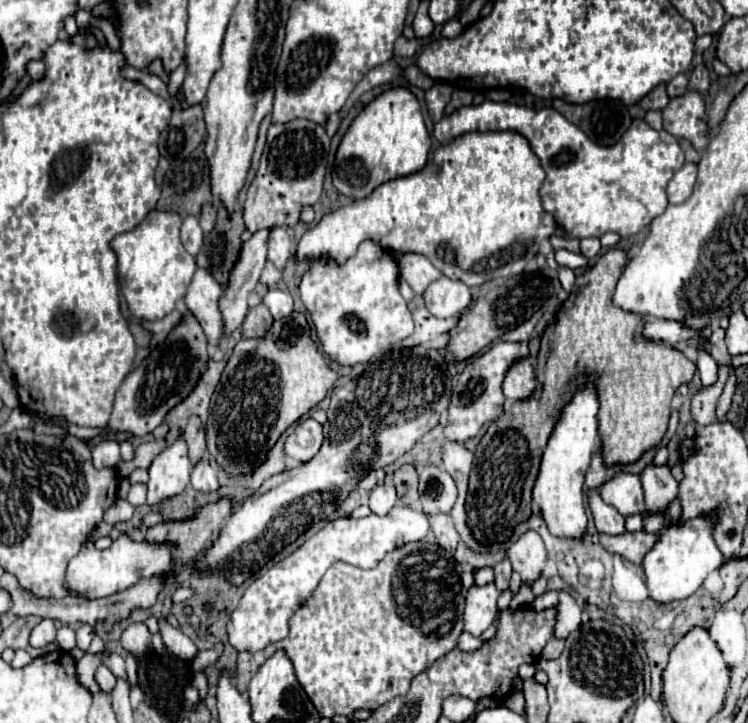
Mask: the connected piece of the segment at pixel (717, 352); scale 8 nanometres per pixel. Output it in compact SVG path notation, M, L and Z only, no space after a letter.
M714 326L714 332L710 336L710 354L718 360L720 366L730 362L730 354L728 354L726 344L724 344L724 330L720 326Z

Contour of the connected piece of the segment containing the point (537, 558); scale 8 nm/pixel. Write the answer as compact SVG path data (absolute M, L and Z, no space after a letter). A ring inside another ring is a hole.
M528 530L508 548L508 558L512 568L522 574L524 584L532 586L546 566L546 548L542 538L534 530Z

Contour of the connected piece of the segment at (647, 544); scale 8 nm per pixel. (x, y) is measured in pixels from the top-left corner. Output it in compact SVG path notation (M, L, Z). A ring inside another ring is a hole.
M626 532L620 536L608 536L600 534L600 544L610 552L618 554L624 560L630 560L632 564L642 564L644 556L652 550L652 544L656 544L656 536L648 532Z

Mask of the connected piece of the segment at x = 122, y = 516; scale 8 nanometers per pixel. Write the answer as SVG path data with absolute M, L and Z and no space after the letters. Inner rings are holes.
M114 502L112 508L108 508L108 512L106 512L106 522L110 526L114 526L118 522L130 520L132 518L132 512L134 512L134 506L130 506L128 502Z

